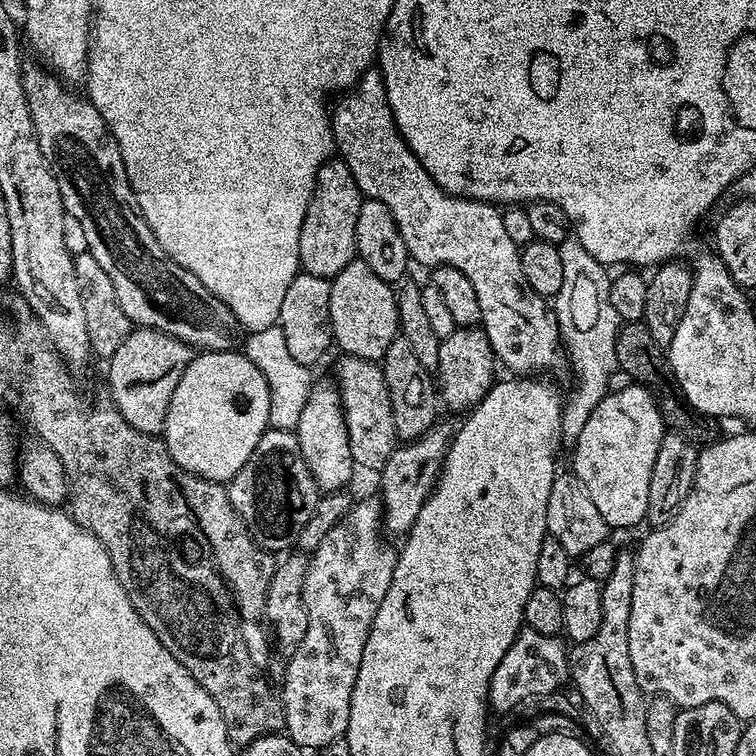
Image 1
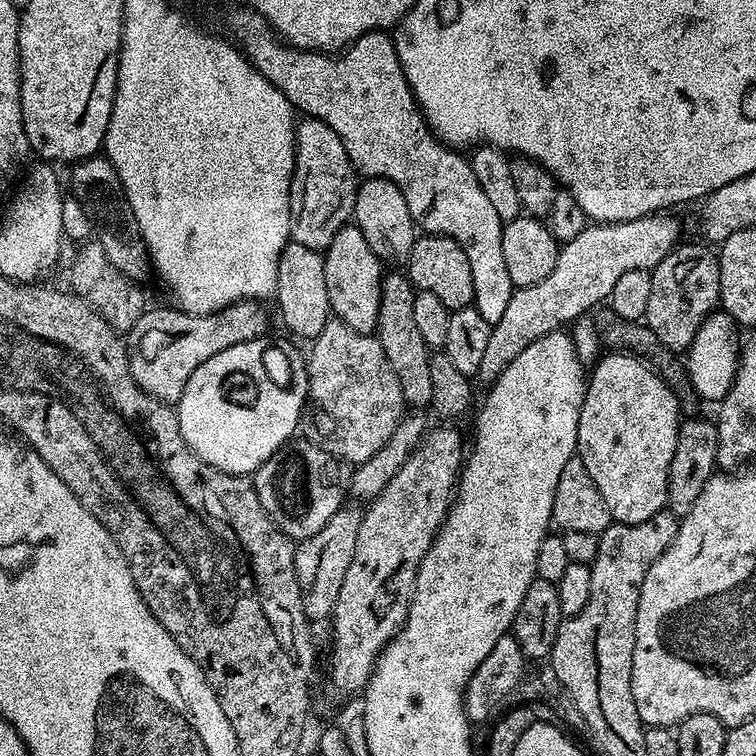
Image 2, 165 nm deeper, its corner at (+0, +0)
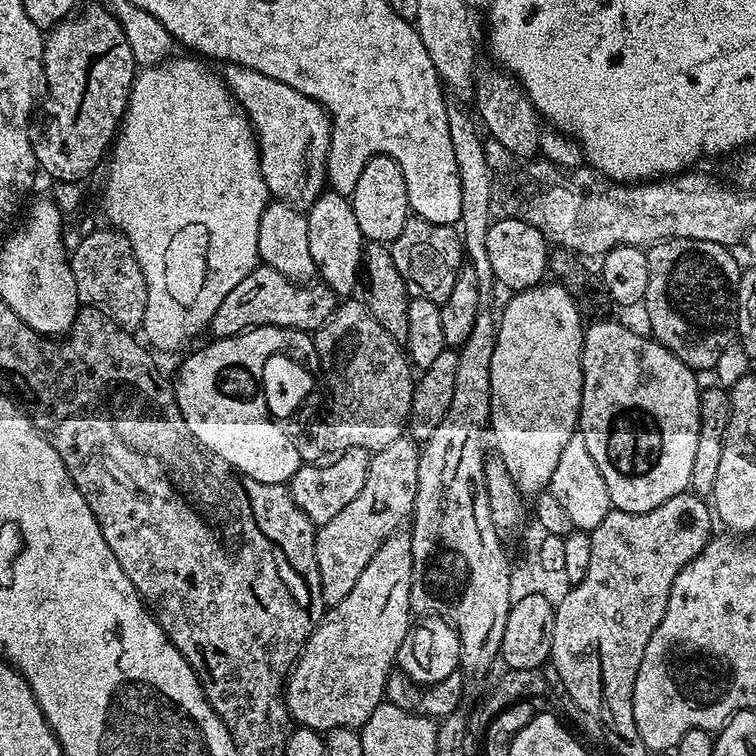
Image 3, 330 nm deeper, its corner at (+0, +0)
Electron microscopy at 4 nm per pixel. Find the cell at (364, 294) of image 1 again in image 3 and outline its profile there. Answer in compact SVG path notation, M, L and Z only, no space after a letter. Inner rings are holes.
M325 190L311 208L307 209L308 229L310 237L310 255L314 257L319 279L335 292L337 297L348 298L356 288L356 279L362 276L365 238L358 226L358 218L354 218L352 201L349 197L340 196L337 192Z

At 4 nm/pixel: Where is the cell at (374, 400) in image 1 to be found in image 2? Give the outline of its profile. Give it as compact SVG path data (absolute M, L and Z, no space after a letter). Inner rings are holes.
M335 318L329 319L311 344L306 396L316 423L315 443L348 466L374 458L406 412L402 386L398 386L386 350L382 350L375 335L350 330L350 326Z

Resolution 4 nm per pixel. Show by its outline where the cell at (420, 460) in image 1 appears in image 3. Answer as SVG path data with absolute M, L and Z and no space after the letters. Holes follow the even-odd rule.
M397 530L378 546L378 554L370 558L366 570L358 577L358 582L342 598L342 602L331 605L319 617L312 633L304 641L304 648L296 665L288 673L288 683L284 686L284 701L293 721L301 728L313 728L315 732L326 734L331 728L359 729L374 714L374 710L385 699L384 687L394 671L400 655L400 647L413 623L414 605L410 598L410 574L412 573L412 534L408 530Z

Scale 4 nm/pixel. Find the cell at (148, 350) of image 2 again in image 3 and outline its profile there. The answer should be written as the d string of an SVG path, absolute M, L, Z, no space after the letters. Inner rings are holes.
M257 266L226 298L222 298L222 306L214 310L214 318L210 325L213 337L237 336L239 332L247 332L250 328L262 326L278 326L293 328L303 332L315 333L332 316L338 297L322 282L295 284L290 278L278 274L278 270Z

